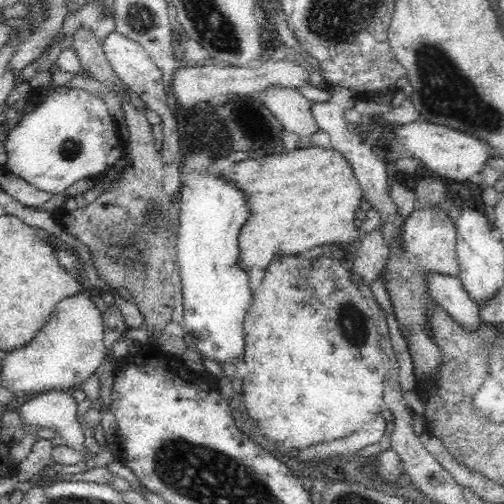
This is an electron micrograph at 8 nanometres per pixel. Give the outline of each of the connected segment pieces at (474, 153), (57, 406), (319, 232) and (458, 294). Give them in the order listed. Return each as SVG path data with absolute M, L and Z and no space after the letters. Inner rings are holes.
M417 120L399 125L394 129L394 134L394 140L404 149L404 154L417 158L421 167L433 170L439 176L450 180L473 180L483 166L494 158L492 147L488 147L483 140L440 124Z
M51 390L45 393L40 393L39 395L27 398L25 403L23 403L17 410L22 424L26 426L28 432L37 432L39 429L48 428L48 430L54 430L58 432L59 436L62 438L64 444L72 447L78 452L86 454L84 448L84 434L83 424L80 425L76 421L76 401L72 399L72 395L66 390Z
M332 148L294 149L266 158L235 162L218 174L218 177L236 185L236 189L248 201L250 216L246 218L238 234L238 260L236 260L238 267L246 272L252 270L254 266L265 271L278 257L308 255L308 251L314 246L341 242L353 245L361 238L362 233L354 224L354 212L360 207L363 192L348 161Z
M430 273L426 282L432 302L438 303L458 323L458 327L466 333L479 331L482 322L479 320L478 306L462 287L459 277Z

